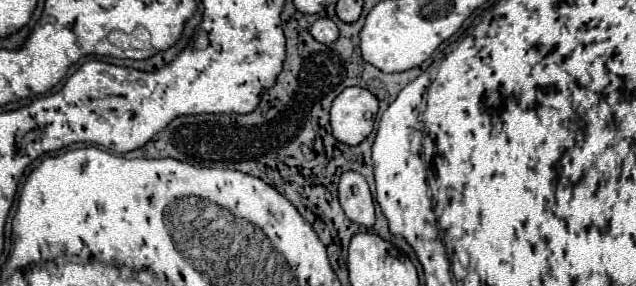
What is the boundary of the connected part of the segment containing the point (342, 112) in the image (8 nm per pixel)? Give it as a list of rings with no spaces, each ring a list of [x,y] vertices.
[[[345,88],[331,106],[333,136],[349,146],[361,144],[373,132],[373,114],[377,116],[379,100],[369,90]]]

